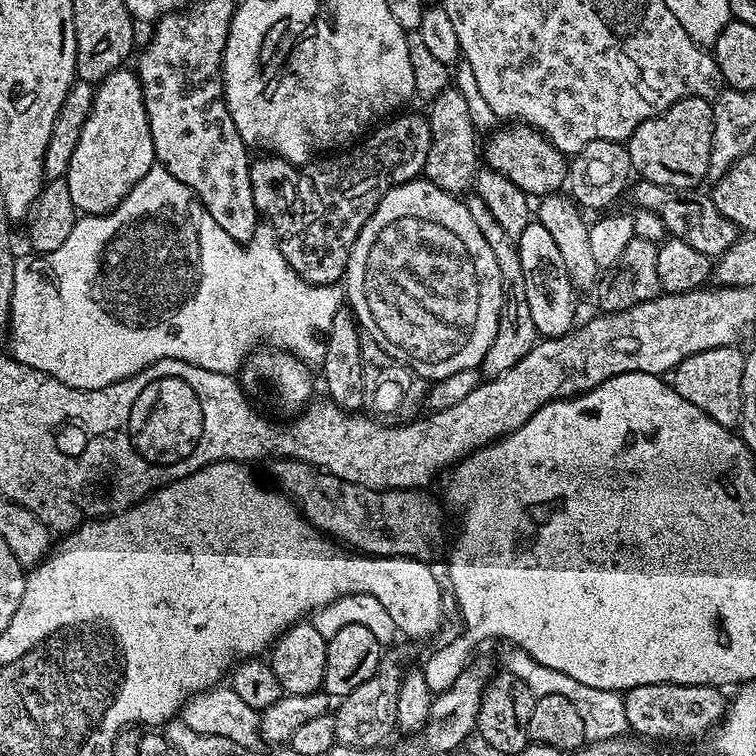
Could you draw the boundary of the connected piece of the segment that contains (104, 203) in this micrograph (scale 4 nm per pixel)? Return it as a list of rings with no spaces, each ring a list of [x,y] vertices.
[[[119,68],[96,88],[90,118],[86,118],[86,126],[82,126],[78,146],[74,146],[74,155],[70,158],[66,179],[77,213],[105,216],[114,211],[155,163],[156,151],[150,138],[140,79],[135,71]]]

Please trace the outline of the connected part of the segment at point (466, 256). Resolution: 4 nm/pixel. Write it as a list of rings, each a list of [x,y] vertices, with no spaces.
[[[425,178],[407,180],[388,191],[378,202],[374,214],[368,219],[366,226],[362,226],[358,238],[352,243],[348,265],[344,267],[342,288],[346,293],[347,307],[366,336],[368,331],[369,338],[373,340],[372,344],[383,348],[386,354],[428,382],[445,380],[450,374],[458,374],[462,370],[479,369],[486,358],[486,350],[490,350],[490,342],[494,342],[494,334],[498,334],[498,318],[502,310],[502,274],[498,274],[498,261],[494,258],[486,238],[482,238],[482,230],[478,230],[467,203],[459,195],[439,189]]]

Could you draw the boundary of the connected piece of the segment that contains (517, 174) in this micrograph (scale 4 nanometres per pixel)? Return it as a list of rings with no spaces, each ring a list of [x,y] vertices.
[[[512,122],[509,128],[497,127],[491,133],[488,145],[482,148],[482,160],[487,167],[510,178],[532,198],[543,198],[559,193],[568,179],[569,161],[565,153],[557,150],[536,128],[523,122]]]

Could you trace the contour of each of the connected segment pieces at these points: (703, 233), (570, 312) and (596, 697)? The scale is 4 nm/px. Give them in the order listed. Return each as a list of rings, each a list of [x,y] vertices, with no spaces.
[[[637,179],[635,183],[631,185],[630,196],[631,192],[634,202],[633,205],[635,205],[636,208],[651,210],[653,214],[658,214],[658,218],[662,218],[662,226],[666,226],[668,236],[671,237],[671,239],[686,242],[689,246],[694,246],[694,250],[700,251],[701,254],[719,258],[723,252],[730,250],[730,246],[734,246],[734,242],[738,239],[738,229],[734,226],[734,222],[730,222],[730,218],[722,218],[722,213],[719,212],[718,206],[714,206],[712,197],[707,191],[658,186],[658,182]]]
[[[539,222],[528,223],[516,241],[516,249],[522,262],[522,278],[526,278],[526,302],[530,306],[530,318],[534,318],[537,333],[547,338],[571,332],[578,292],[572,287],[572,279],[566,274],[566,266],[562,262],[562,253],[558,251],[554,238],[550,238],[546,226]]]
[[[513,647],[511,651],[505,658],[503,667],[510,674],[514,674],[514,678],[522,678],[522,682],[526,682],[526,686],[530,686],[530,690],[537,697],[560,694],[568,698],[577,707],[577,714],[582,718],[586,741],[618,740],[625,735],[623,732],[629,731],[626,702],[621,693],[614,690],[598,690],[594,686],[582,686],[582,682],[577,682],[575,678],[570,678],[559,670],[550,670],[550,666],[542,666],[542,662],[530,658],[530,654],[520,648]]]

